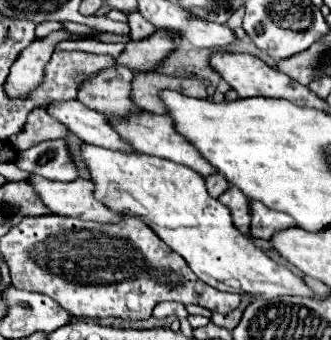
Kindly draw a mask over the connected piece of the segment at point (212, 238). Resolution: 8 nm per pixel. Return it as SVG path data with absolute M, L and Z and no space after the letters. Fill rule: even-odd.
M81 143L79 153L95 185L95 199L121 217L139 217L175 253L185 257L201 281L219 291L261 295L267 301L279 295L313 295L299 275L269 259L233 227L229 209L207 193L205 179L195 169L145 153L123 153L87 143Z

